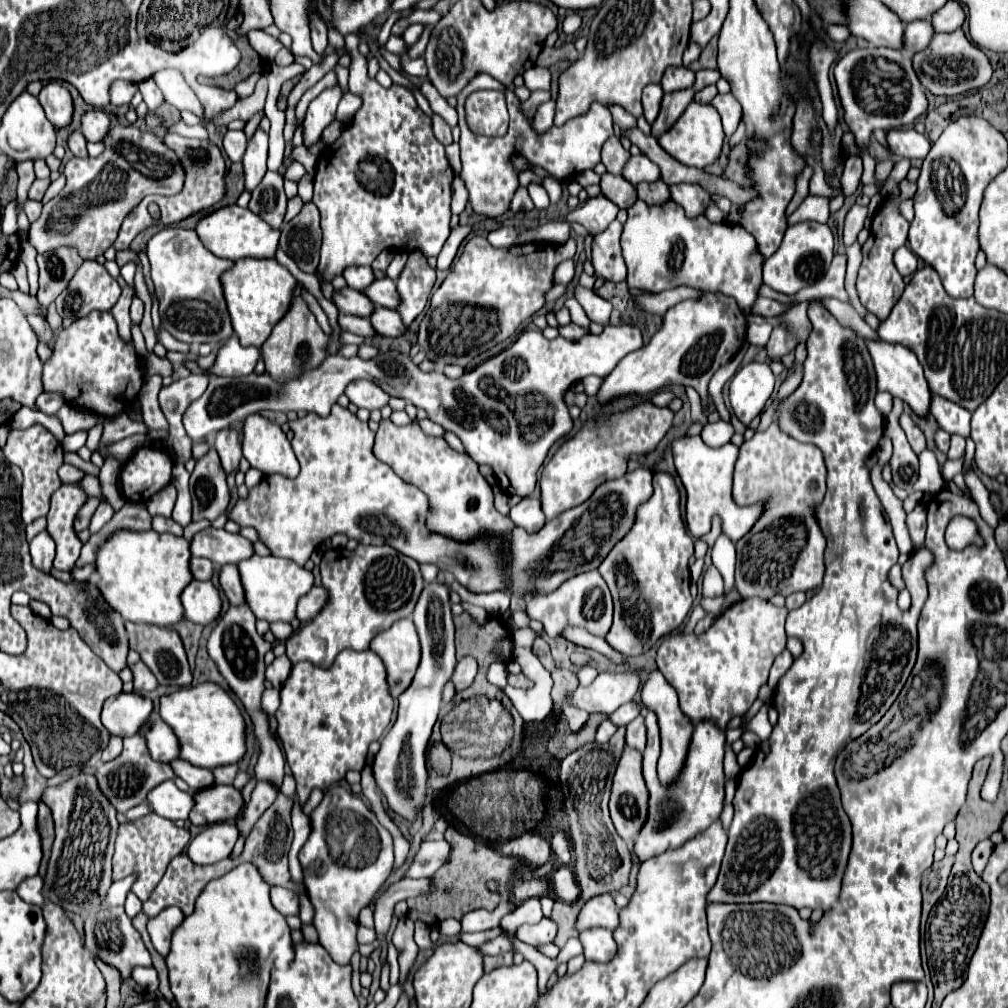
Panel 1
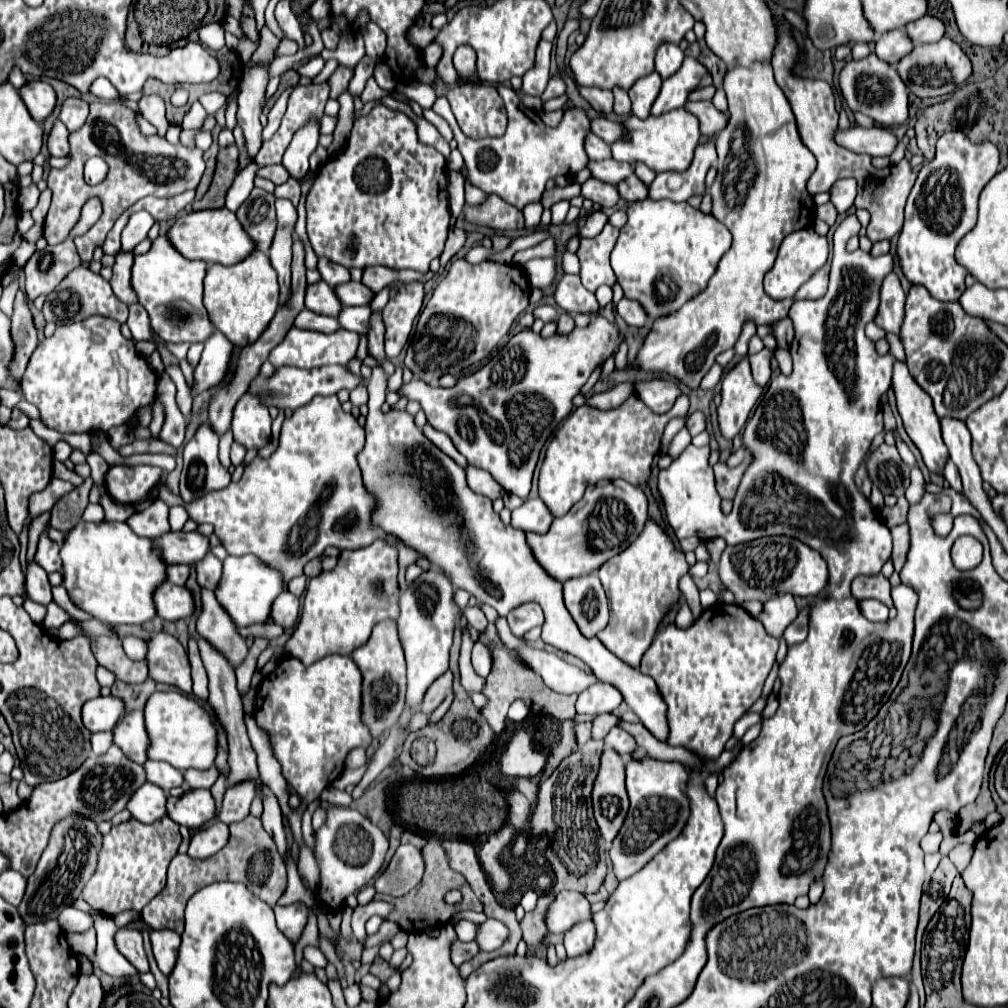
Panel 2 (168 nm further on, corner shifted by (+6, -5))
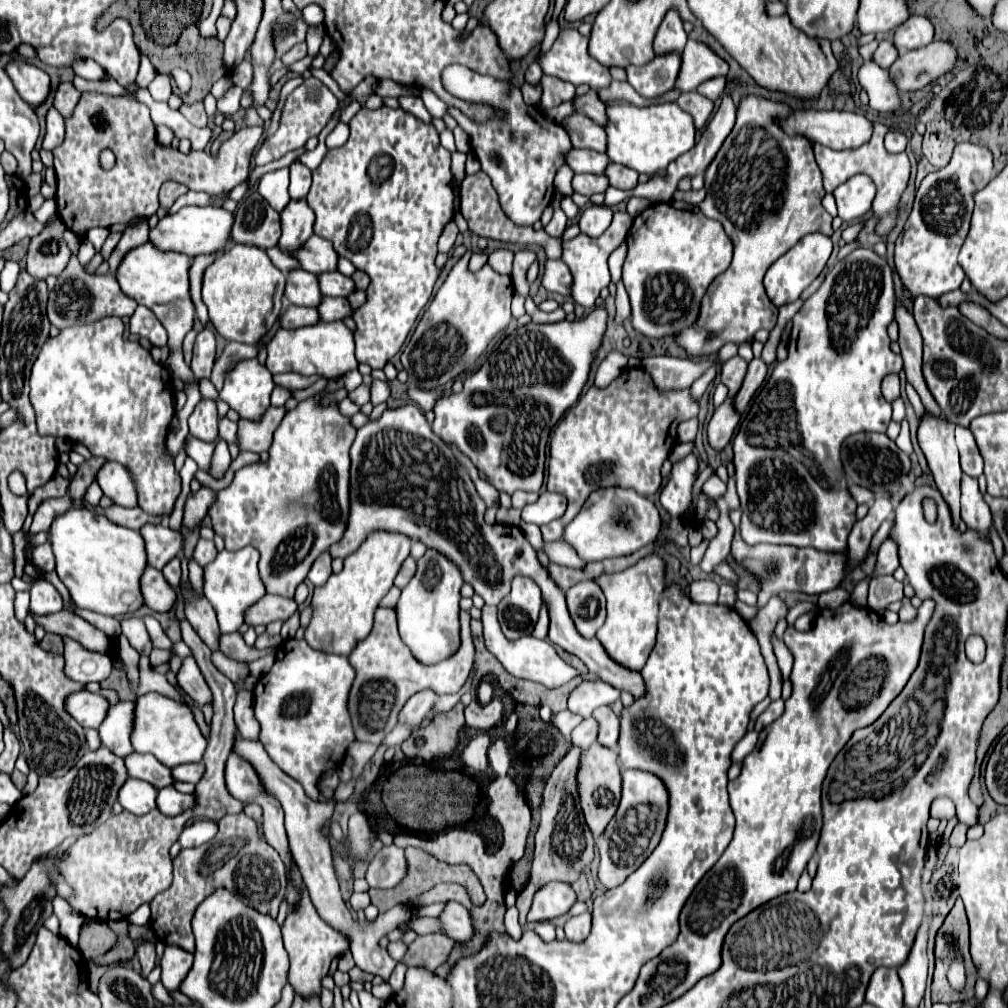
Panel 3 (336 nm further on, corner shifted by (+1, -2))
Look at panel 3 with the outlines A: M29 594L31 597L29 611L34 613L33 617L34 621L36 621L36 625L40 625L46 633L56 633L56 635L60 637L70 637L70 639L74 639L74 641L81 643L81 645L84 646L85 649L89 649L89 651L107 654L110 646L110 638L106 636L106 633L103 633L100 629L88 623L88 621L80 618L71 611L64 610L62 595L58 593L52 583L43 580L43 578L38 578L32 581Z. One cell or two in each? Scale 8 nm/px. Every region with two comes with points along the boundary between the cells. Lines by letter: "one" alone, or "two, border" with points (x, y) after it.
A: two, border (63, 610), (46, 615), (34, 615)

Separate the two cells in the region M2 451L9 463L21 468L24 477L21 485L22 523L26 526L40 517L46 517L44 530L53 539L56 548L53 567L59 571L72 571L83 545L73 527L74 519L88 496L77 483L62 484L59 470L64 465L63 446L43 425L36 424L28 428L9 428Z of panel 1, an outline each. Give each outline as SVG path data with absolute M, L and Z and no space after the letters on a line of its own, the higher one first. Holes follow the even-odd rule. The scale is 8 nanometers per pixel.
M36 424L28 428L9 428L7 440L2 445L3 454L9 463L21 468L21 519L30 525L32 521L46 517L53 493L61 487L59 470L64 465L63 446L43 425Z
M77 483L62 484L50 499L46 515L46 529L56 548L53 567L59 571L70 572L80 557L83 542L73 527L77 512L88 499Z

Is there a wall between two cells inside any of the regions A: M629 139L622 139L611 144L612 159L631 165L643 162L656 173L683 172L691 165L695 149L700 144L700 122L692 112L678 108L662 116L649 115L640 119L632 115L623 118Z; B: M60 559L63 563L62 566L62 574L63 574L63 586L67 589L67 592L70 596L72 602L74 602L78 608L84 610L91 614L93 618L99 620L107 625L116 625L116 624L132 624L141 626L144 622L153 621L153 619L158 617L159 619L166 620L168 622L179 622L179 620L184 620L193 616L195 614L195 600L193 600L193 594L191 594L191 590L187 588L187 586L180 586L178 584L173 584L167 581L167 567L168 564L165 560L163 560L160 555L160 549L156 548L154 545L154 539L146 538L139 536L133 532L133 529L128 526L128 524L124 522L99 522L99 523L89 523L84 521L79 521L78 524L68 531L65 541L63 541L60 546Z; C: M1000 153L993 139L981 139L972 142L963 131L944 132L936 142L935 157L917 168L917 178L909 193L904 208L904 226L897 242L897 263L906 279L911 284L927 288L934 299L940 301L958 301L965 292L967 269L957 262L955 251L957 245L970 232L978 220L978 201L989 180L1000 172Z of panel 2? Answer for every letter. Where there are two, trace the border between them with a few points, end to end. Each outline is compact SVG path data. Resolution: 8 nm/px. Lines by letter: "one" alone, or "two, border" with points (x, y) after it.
A: one
B: two, border (166, 581), (154, 591), (152, 597), (154, 599), (156, 615)
C: one

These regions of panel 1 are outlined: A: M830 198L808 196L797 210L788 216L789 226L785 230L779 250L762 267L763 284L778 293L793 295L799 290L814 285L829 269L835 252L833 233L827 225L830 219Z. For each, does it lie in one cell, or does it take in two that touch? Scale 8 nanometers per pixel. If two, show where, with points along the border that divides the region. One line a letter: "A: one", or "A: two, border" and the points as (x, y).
A: two, border (826, 224), (810, 219), (797, 221), (789, 225)

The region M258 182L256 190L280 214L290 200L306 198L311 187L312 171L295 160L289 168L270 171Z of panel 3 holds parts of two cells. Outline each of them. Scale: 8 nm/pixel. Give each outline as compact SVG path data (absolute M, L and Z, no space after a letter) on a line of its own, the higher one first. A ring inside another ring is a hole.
M295 160L289 166L288 194L291 200L305 199L312 182L312 171L303 163Z
M282 167L282 169L270 171L263 175L258 182L256 190L280 214L291 200L288 194L289 168Z

